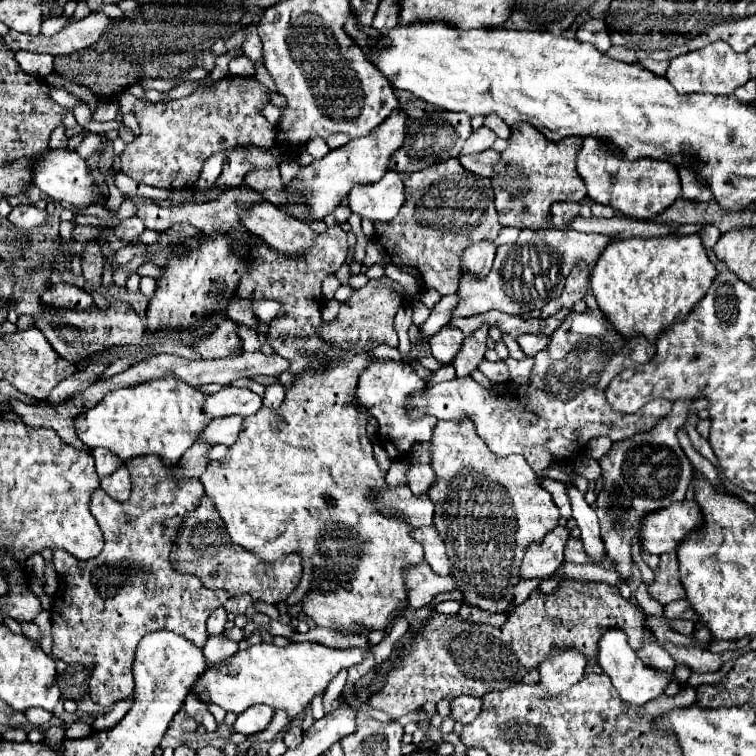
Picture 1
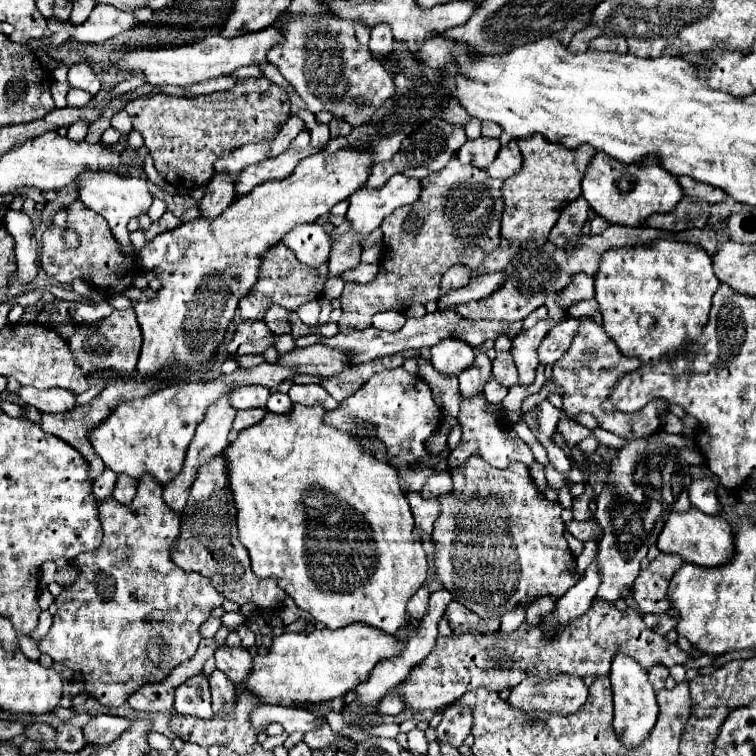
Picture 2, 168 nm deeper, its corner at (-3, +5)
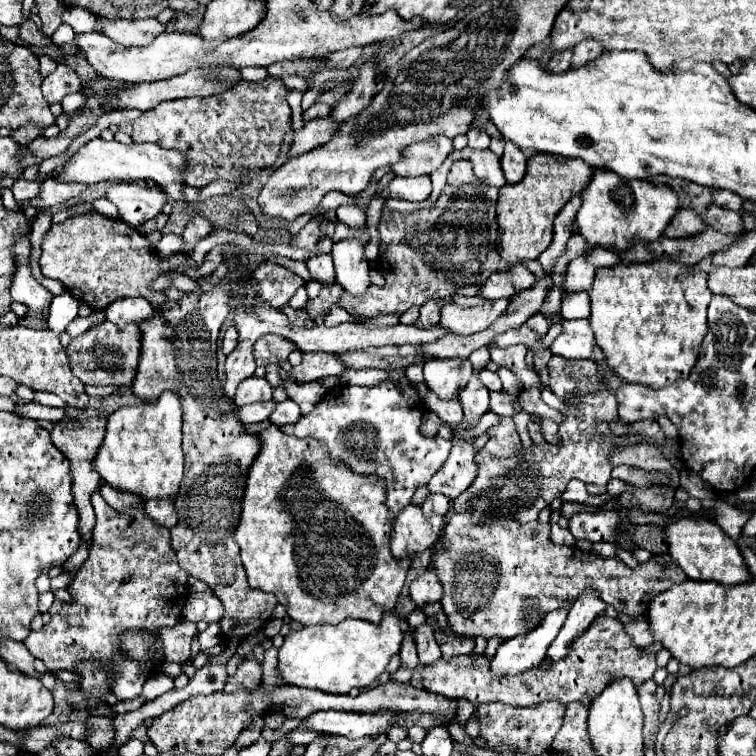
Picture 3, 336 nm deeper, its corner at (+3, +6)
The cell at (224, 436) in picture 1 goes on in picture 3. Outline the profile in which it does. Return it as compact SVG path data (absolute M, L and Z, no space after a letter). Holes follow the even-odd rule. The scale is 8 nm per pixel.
M275 400L269 402L255 402L255 404L247 404L237 408L237 420L241 424L259 424L263 420L269 418L269 414L275 408Z

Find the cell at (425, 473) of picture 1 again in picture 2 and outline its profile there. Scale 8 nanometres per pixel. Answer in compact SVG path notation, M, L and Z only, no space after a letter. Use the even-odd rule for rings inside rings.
M433 471L421 491L421 497L425 499L437 499L441 495L447 495L451 493L453 489L453 481L451 481L451 475L447 475L445 471Z

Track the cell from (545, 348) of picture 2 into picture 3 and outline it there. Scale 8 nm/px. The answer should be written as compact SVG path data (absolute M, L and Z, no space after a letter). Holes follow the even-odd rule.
M561 320L561 334L551 344L551 352L555 356L581 360L591 358L595 338L591 336L591 324L589 320Z

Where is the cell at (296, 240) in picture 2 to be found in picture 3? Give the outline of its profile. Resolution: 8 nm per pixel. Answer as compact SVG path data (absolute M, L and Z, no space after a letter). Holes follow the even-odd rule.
M329 254L313 256L313 258L309 258L305 264L307 264L313 280L317 280L317 282L321 282L321 284L333 284L333 282L335 282L333 260L331 260Z

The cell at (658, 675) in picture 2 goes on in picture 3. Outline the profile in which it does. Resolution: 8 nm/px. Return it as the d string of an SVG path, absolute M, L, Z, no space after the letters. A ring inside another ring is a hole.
M647 680L645 684L639 686L639 698L641 698L641 706L643 706L643 714L645 714L645 744L651 742L655 746L655 738L653 732L657 730L657 718L659 718L659 702L655 696L655 680Z

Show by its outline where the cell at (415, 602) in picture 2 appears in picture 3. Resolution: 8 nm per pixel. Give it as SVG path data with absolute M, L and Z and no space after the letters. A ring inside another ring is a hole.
M409 630L403 638L403 646L401 646L401 662L409 668L415 668L417 664L417 646L415 646L415 640L413 640L413 632Z

